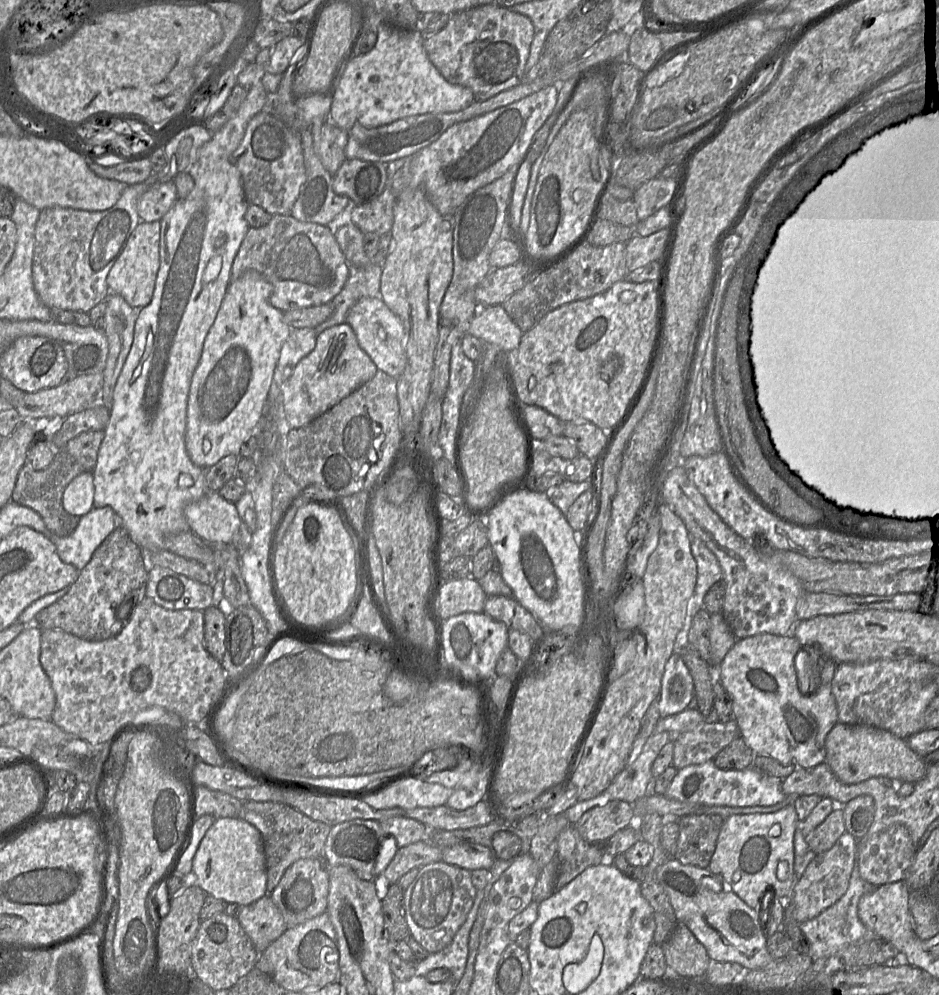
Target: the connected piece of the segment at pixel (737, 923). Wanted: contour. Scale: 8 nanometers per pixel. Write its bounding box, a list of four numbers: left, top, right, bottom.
[655,858,775,970]

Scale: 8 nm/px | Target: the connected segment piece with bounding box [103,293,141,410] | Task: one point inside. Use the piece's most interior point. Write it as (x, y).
(119, 318)

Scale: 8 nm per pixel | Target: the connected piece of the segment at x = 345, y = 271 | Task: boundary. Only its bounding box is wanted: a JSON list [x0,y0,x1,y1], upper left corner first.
[231,214,353,311]

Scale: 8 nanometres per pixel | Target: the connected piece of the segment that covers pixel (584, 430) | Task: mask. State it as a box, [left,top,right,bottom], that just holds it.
[563,422,607,458]

